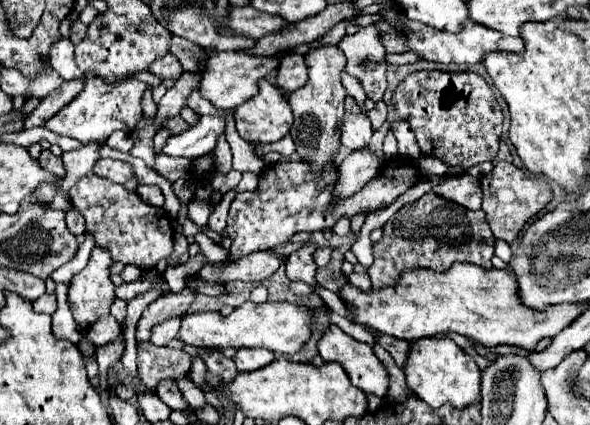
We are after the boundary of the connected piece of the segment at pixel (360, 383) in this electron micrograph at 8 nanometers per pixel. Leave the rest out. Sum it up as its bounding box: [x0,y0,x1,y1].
[319,326,389,398]

